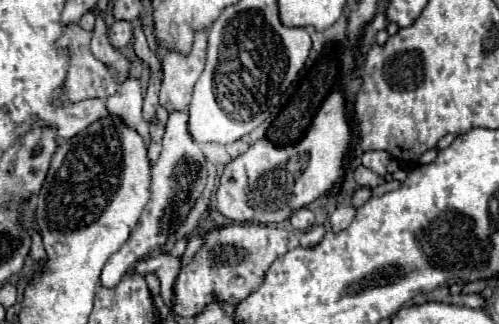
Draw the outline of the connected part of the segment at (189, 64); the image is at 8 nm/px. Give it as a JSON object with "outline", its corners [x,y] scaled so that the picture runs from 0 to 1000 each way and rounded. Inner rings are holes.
{"outline":[[[413,93],[393,99],[389,142],[377,167],[337,154],[325,179],[329,247],[321,278],[321,321],[337,340],[377,340],[385,272],[409,216],[413,185]]]}

